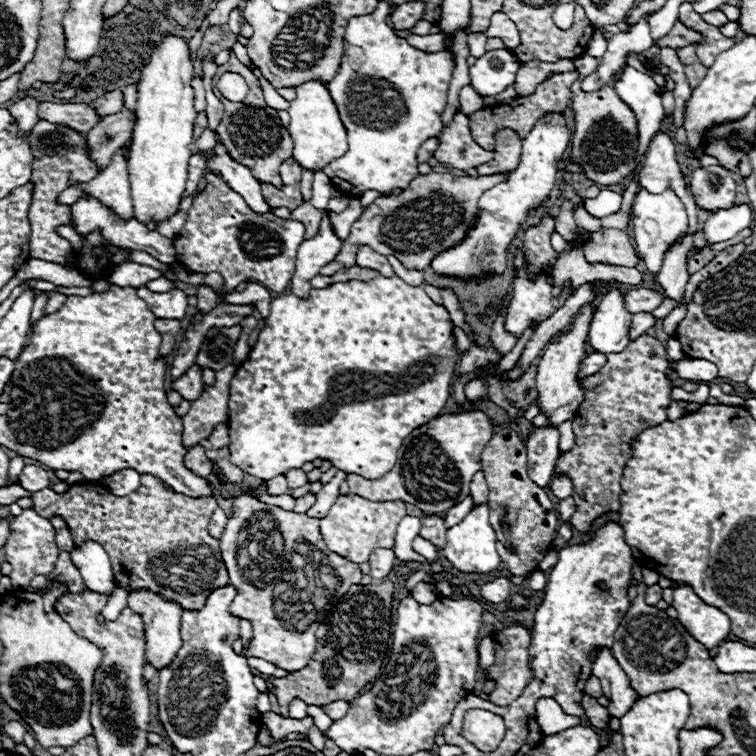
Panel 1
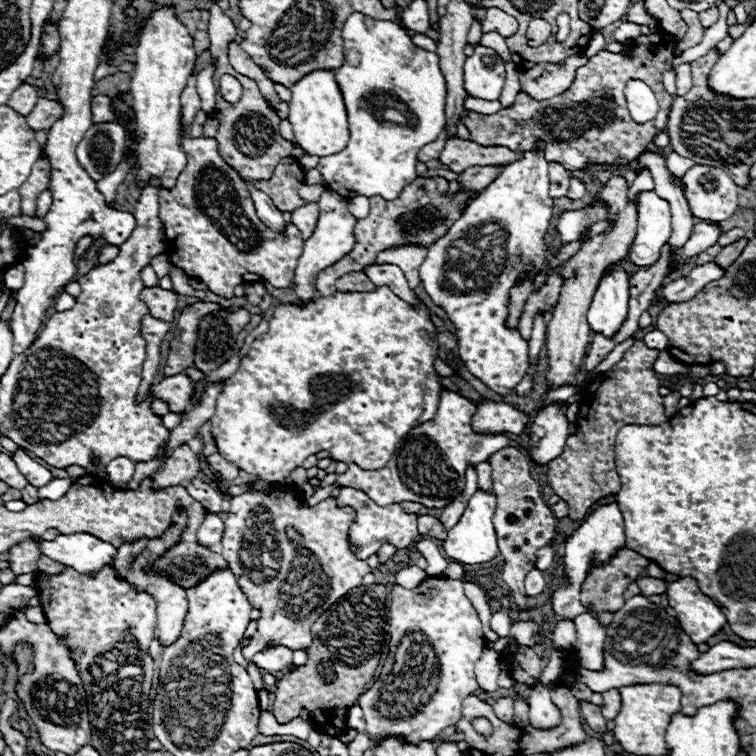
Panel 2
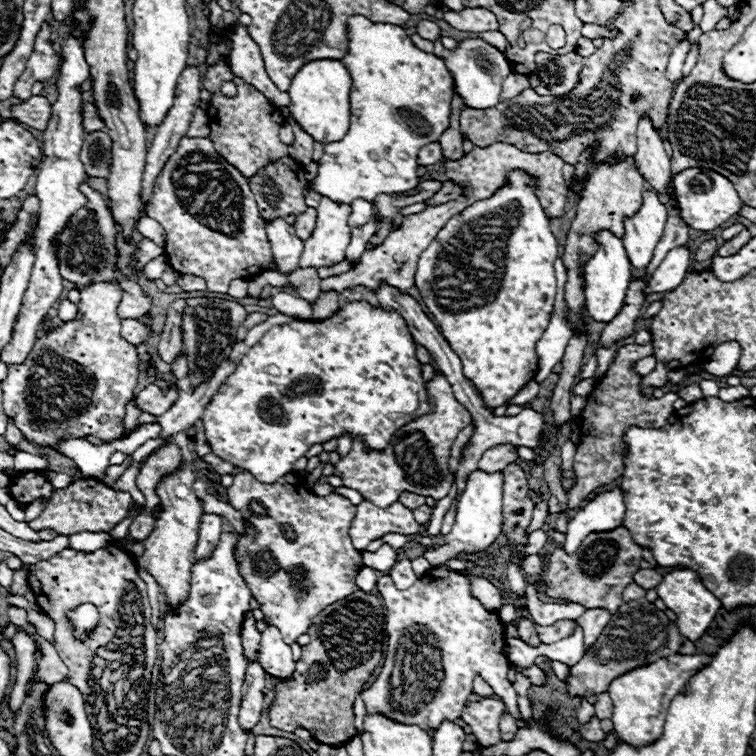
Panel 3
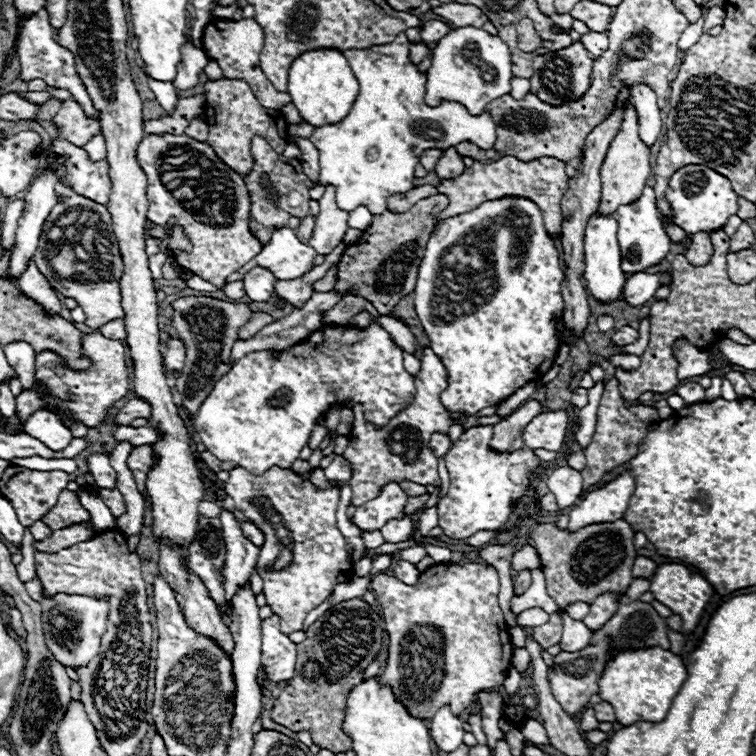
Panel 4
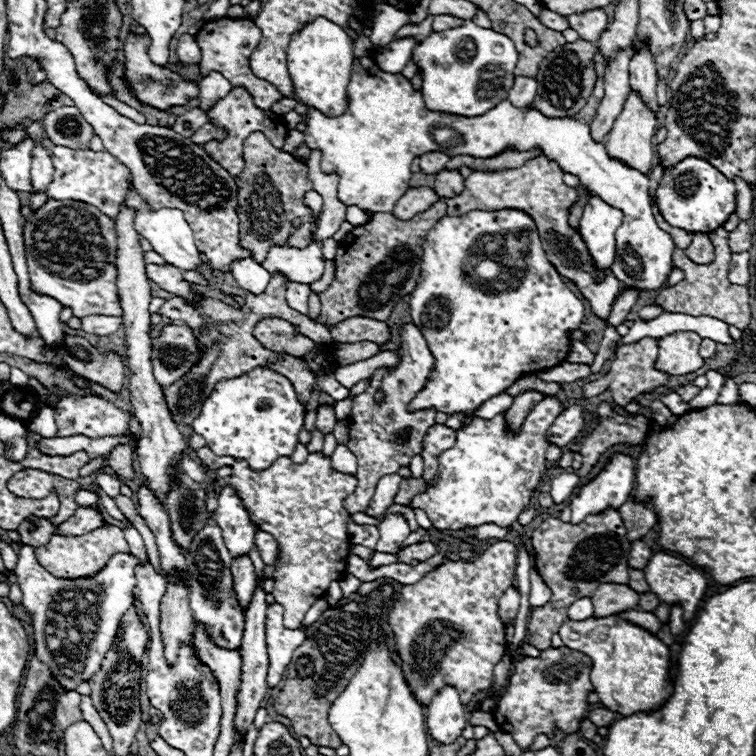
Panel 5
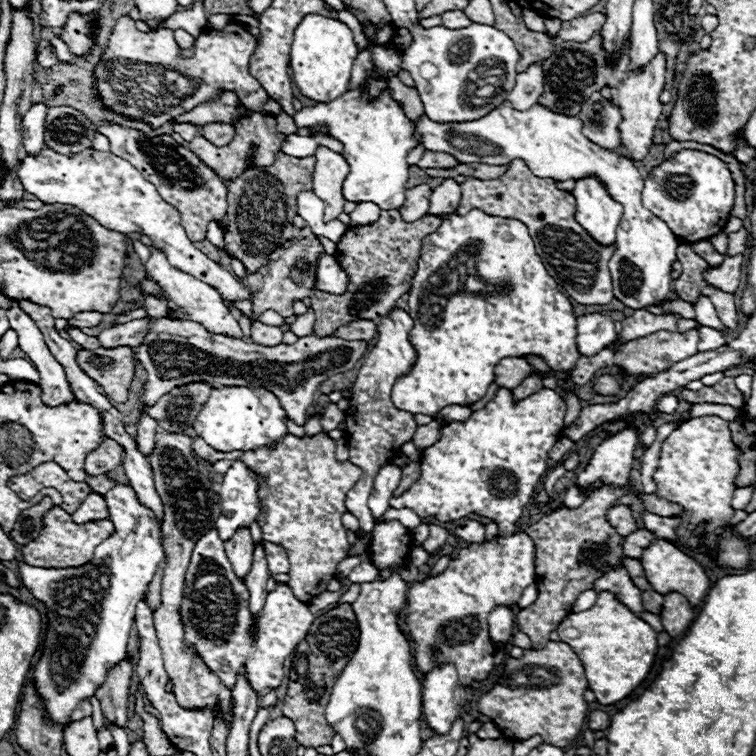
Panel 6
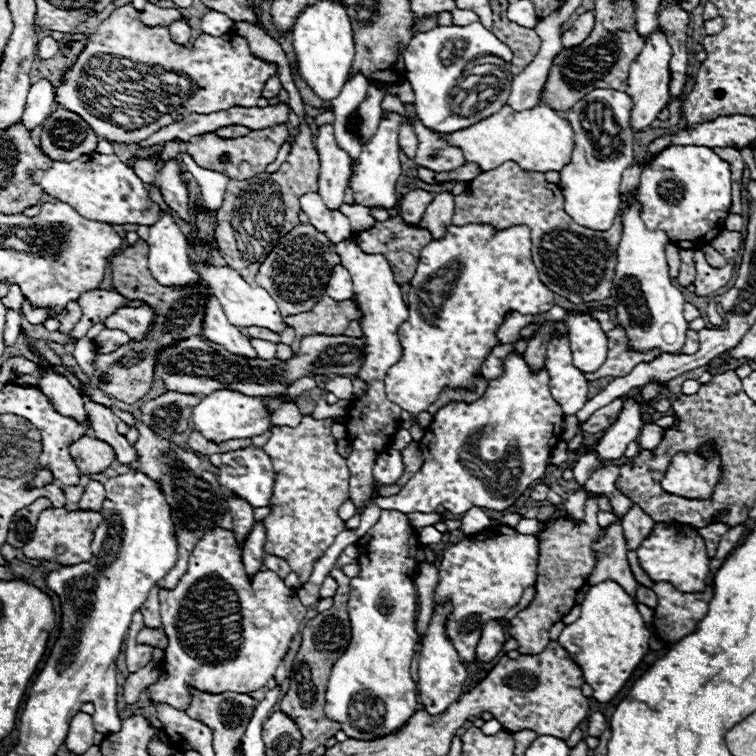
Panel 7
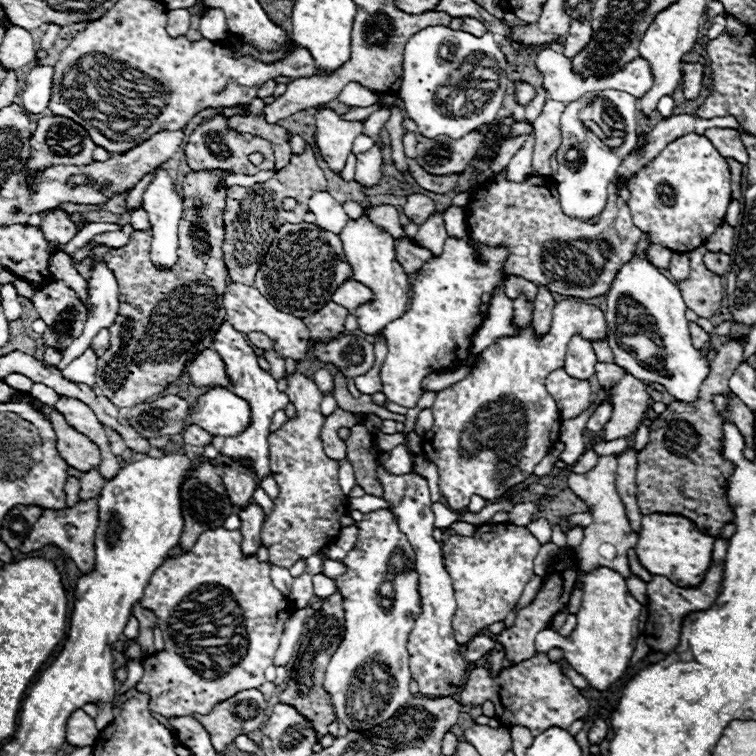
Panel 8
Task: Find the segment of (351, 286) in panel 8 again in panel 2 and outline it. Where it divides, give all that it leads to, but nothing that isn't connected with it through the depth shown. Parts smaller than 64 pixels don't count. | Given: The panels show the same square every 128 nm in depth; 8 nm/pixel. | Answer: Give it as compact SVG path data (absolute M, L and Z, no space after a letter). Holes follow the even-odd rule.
M244 180L244 184L254 200L254 208L258 212L260 220L264 220L264 224L268 224L268 228L272 228L274 232L280 232L280 228L284 228L284 218L282 218L282 212L272 204L270 196L266 196L258 188L254 188L254 184L250 180Z

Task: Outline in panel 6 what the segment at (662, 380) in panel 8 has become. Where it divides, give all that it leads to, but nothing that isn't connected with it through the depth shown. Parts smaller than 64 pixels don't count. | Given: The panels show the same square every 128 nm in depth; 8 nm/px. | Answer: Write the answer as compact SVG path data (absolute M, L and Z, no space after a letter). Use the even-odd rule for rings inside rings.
M362 82L358 88L346 90L344 96L340 96L332 104L318 104L318 106L312 106L312 108L302 108L292 118L294 118L294 124L298 128L310 128L312 136L322 134L322 126L326 126L328 128L326 136L336 138L344 144L344 150L340 154L346 158L346 162L350 166L350 172L344 178L342 196L350 202L356 202L356 204L358 202L374 202L376 206L380 206L380 210L398 210L404 204L404 192L406 192L406 182L408 182L406 156L408 156L408 150L416 148L418 144L422 144L426 150L432 150L432 152L448 152L448 154L456 156L458 162L508 164L508 162L520 158L540 178L580 180L580 178L586 178L586 176L596 176L606 186L612 200L620 202L622 208L624 208L624 218L620 220L620 224L616 228L616 250L610 258L610 274L612 274L612 282L614 282L614 296L624 306L628 306L632 310L640 310L640 308L646 308L646 306L652 306L652 304L668 302L668 294L672 292L670 272L672 272L672 264L676 262L676 246L678 246L676 236L672 234L672 230L664 222L660 222L648 208L644 208L644 204L642 204L644 178L638 172L638 168L626 156L620 156L620 152L610 152L606 148L600 148L600 146L592 144L582 134L582 120L578 116L560 116L556 112L548 112L548 108L544 108L540 104L536 104L536 108L520 112L520 110L514 110L508 102L504 102L504 104L500 104L500 108L492 110L490 114L486 114L480 120L434 122L434 120L428 120L426 114L422 114L420 120L414 124L404 114L402 104L396 102L390 96L388 88L376 100L370 100L368 82Z

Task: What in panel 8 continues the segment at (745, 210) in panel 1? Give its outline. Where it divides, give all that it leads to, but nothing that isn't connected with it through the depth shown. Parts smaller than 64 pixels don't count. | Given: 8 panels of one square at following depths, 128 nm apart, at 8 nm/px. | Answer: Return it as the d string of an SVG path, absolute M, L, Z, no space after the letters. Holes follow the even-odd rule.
M576 334L570 344L568 344L568 352L566 352L566 360L564 360L564 370L570 376L588 380L590 376L594 376L594 368L596 368L598 356L594 352L594 342L590 338L584 338L580 334Z

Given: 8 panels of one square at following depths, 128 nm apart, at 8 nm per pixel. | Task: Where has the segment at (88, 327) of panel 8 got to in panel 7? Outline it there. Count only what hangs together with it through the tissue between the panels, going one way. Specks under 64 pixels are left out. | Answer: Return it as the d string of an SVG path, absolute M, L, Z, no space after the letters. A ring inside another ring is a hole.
M146 306L146 310L142 310L142 308L122 308L116 314L108 316L104 322L106 322L108 328L124 330L134 340L142 340L150 332L154 318L156 318L154 310Z

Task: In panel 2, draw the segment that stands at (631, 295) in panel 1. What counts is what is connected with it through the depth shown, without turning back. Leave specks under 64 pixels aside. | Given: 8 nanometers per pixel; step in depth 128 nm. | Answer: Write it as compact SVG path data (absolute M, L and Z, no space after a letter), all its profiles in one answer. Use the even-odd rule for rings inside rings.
M708 262L700 268L692 268L686 276L676 278L674 282L668 282L666 286L658 288L654 294L654 300L664 300L664 302L682 302L682 300L690 300L692 296L696 296L708 282L718 280L724 274L722 268L718 268L716 264Z

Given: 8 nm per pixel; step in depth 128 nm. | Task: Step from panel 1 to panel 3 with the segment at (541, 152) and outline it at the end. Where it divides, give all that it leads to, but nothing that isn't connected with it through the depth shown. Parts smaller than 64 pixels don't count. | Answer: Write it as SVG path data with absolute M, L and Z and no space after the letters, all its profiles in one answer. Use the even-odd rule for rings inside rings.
M512 170L508 182L490 198L468 206L456 214L438 232L436 240L422 252L416 266L416 288L430 314L438 320L444 338L460 356L464 374L476 384L488 406L502 406L520 388L524 388L538 370L536 342L542 338L548 316L556 296L554 260L558 258L558 242L550 230L550 220L544 216L538 196L534 194L534 180L522 172Z

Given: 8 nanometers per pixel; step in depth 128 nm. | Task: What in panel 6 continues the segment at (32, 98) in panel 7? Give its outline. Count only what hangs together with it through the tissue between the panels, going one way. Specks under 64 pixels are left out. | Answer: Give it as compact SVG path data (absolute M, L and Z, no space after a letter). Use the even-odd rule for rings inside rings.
M36 104L32 106L24 116L24 146L30 156L40 154L44 144L44 118L46 118L48 106Z

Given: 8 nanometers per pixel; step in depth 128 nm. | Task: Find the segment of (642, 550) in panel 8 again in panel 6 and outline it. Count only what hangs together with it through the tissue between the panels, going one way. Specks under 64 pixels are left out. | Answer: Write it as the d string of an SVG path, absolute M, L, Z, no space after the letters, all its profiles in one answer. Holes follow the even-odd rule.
M656 540L654 544L650 544L648 550L644 550L640 562L642 562L642 568L646 572L648 582L660 594L680 592L682 596L686 596L690 600L692 606L698 606L702 602L702 598L708 594L710 580L708 580L704 568L692 556L684 554L682 550L678 550L674 544L666 542L666 540Z

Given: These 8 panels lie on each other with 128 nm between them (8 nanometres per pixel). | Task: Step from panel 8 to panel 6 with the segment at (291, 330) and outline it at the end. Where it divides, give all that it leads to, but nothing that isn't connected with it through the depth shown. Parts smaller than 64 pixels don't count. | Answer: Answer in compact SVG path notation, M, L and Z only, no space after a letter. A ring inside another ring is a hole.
M44 148L40 156L32 158L26 156L18 170L16 176L22 182L22 188L38 200L46 204L72 204L76 208L84 208L84 212L96 216L100 224L106 228L118 230L118 232L138 232L146 234L154 240L154 246L164 252L168 262L182 272L188 272L202 282L214 286L224 300L248 300L248 290L246 286L228 270L212 262L208 256L204 256L200 250L194 248L190 242L184 226L180 212L164 202L156 188L146 182L140 172L124 158L118 158L110 152L98 152L98 150L84 150L74 156L64 156L58 154L50 148Z

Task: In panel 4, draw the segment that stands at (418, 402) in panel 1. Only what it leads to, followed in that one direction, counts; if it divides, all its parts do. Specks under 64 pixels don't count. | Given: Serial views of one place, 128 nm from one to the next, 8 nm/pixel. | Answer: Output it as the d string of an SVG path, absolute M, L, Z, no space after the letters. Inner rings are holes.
M372 322L368 328L356 326L322 326L306 340L296 342L284 350L260 350L240 358L228 374L224 374L212 388L210 396L202 402L194 416L194 430L222 462L234 462L254 476L262 476L272 466L290 468L300 450L308 446L310 434L320 418L332 406L342 406L346 400L364 406L364 420L374 428L384 428L400 410L404 410L416 392L414 376L404 368L404 350L394 344L390 334ZM272 352L278 352L274 358Z

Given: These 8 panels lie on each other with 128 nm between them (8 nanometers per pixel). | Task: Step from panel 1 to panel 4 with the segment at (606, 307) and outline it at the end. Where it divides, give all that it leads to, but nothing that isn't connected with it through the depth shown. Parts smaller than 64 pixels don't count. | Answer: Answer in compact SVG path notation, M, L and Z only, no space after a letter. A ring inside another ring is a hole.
M594 214L588 220L586 226L586 236L584 236L584 260L586 260L586 270L584 270L584 282L588 292L600 300L600 302L614 302L622 296L624 284L626 284L626 274L622 272L622 254L620 254L620 244L618 244L618 222L614 216L600 216Z

